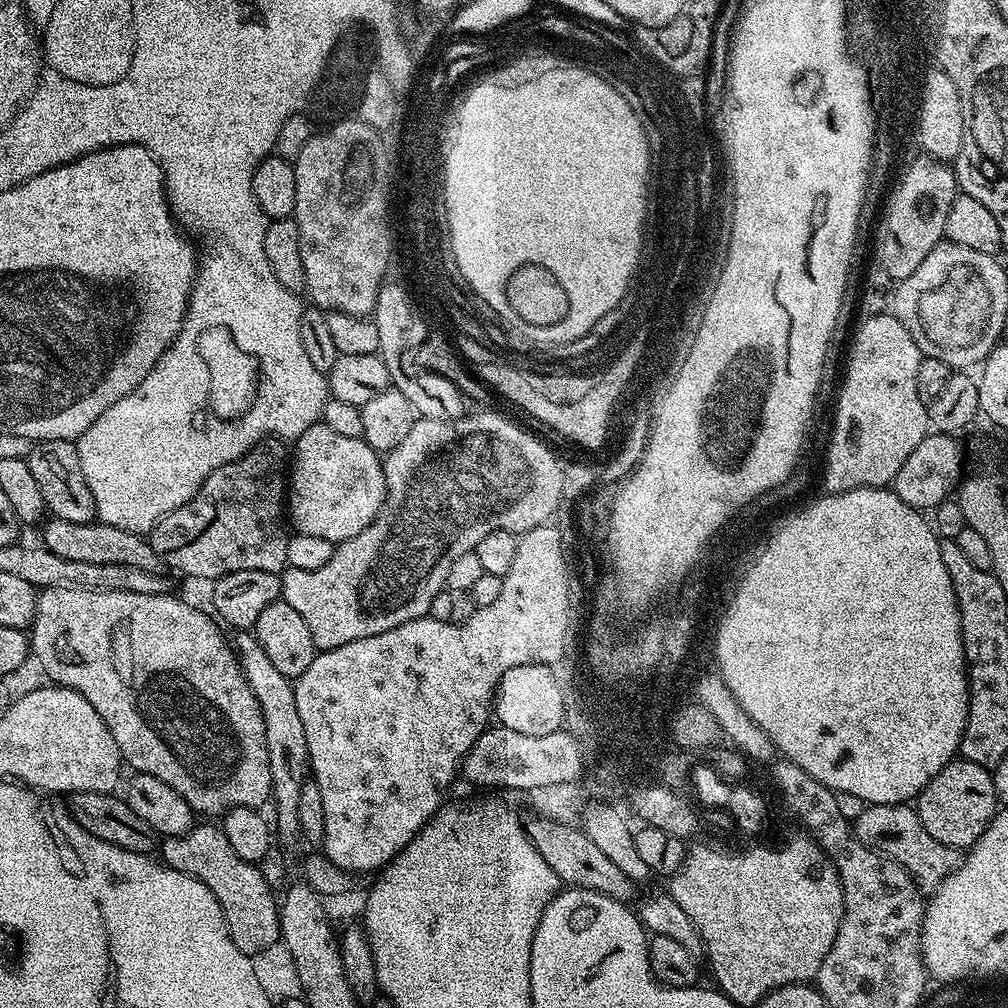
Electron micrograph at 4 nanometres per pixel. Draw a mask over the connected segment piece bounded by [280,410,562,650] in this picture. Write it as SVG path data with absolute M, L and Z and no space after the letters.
M480 410L477 416L471 414L465 415L459 420L445 422L436 420L436 432L440 432L440 436L444 436L444 444L448 444L448 440L452 440L452 444L460 444L460 448L456 448L456 452L452 452L452 456L444 456L444 464L436 464L436 468L420 468L420 472L412 472L412 460L404 460L404 452L397 449L387 453L383 457L384 474L390 478L390 487L384 505L380 507L380 512L370 522L370 526L366 530L362 530L362 534L354 534L354 538L349 540L341 540L332 549L332 557L330 562L326 562L326 566L322 566L322 570L298 570L297 568L287 567L280 576L280 594L281 597L290 606L294 606L294 610L298 610L298 614L302 614L302 618L306 621L306 626L310 626L310 634L314 634L314 642L317 649L327 650L337 648L338 646L346 646L346 642L354 642L358 638L370 638L374 634L386 634L386 630L394 630L394 626L402 626L411 620L423 620L428 616L430 606L434 602L434 598L446 588L446 574L450 574L450 565L455 562L461 554L473 551L478 546L478 542L482 542L482 538L486 538L486 534L494 534L494 530L502 530L504 528L524 528L528 532L534 528L534 521L541 520L547 511L553 511L555 505L556 491L562 487L562 474L556 472L556 464L554 458L557 453L543 440L535 440L531 431L525 430L516 423L515 419L499 416L496 412L488 412L492 410Z

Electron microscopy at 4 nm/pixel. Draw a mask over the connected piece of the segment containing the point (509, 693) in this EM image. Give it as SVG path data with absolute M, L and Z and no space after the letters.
M527 664L526 666L514 666L502 674L500 685L496 688L494 697L494 716L503 727L510 730L518 730L518 734L554 734L565 727L564 716L566 718L566 692L560 689L560 684L556 681L553 669L547 664Z

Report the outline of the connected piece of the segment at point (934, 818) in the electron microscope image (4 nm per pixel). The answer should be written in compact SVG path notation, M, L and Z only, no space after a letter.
M957 758L923 788L914 801L914 807L930 838L951 848L967 850L978 842L998 811L991 771L969 760Z

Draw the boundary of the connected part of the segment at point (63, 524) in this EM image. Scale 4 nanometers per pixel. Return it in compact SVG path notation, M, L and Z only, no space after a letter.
M48 518L43 521L43 524L43 547L48 548L62 558L70 558L73 562L117 564L118 566L134 566L138 570L161 571L160 556L154 554L151 543L141 533L118 530L118 526L110 526L99 522L83 524L82 522L66 522L65 520Z

